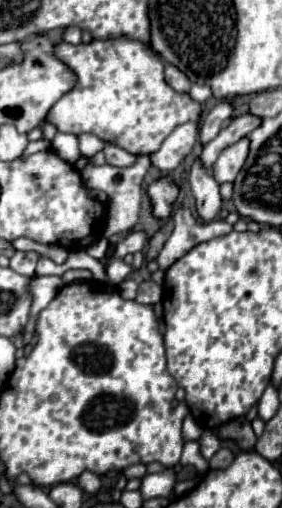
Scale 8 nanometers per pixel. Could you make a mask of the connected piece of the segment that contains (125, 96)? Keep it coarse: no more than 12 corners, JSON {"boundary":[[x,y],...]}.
{"boundary":[[58,43],[78,75],[46,117],[152,155],[202,105],[144,43]]}

